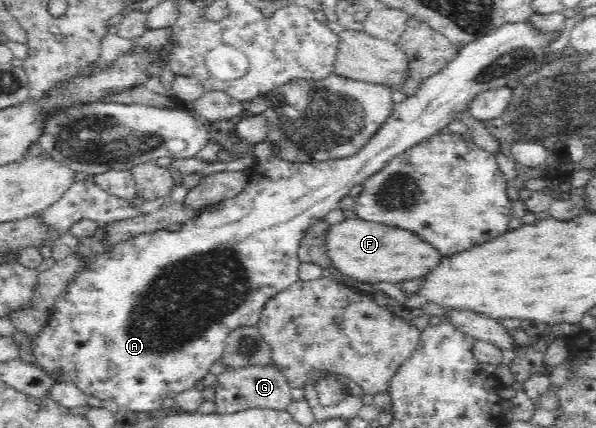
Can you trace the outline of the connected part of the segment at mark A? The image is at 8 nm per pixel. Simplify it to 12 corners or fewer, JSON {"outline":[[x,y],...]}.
{"outline":[[564,32],[459,49],[356,154],[255,143],[185,222],[80,238],[34,365],[134,412],[199,387],[311,226]]}

